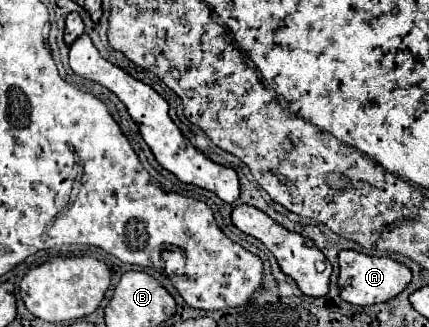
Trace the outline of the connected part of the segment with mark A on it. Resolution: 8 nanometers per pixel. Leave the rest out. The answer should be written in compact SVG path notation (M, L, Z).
M344 249L338 253L338 259L340 259L340 275L338 275L340 297L352 305L366 307L366 305L390 301L398 293L402 293L412 279L410 269L390 257L370 257L358 251Z

